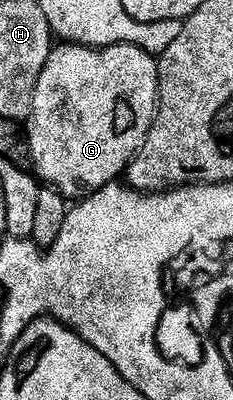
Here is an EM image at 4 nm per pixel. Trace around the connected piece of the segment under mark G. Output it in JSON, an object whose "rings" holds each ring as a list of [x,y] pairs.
{"rings":[[[55,44],[44,63],[44,71],[40,71],[40,83],[36,83],[32,111],[28,118],[28,124],[25,126],[26,137],[30,140],[30,159],[33,172],[39,182],[45,183],[51,189],[59,189],[62,196],[67,199],[78,199],[83,195],[95,193],[97,189],[103,189],[105,185],[113,185],[125,174],[126,166],[137,155],[139,147],[145,143],[148,131],[154,122],[154,114],[157,112],[158,62],[151,54],[145,53],[143,49],[135,45],[109,45],[107,49],[89,49],[86,45]]]}

